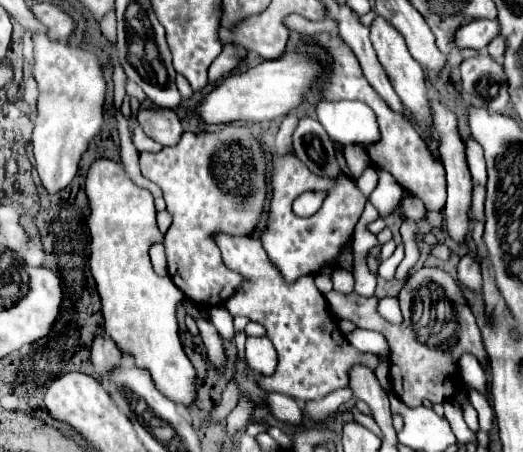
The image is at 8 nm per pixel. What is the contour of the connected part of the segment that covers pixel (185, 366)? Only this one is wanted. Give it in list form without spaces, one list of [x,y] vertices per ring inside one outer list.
[[[99,158],[89,168],[85,192],[91,210],[87,220],[91,232],[89,266],[103,302],[105,332],[121,352],[135,358],[137,368],[151,374],[163,396],[189,408],[197,402],[197,372],[181,346],[175,318],[175,308],[185,296],[169,278],[159,278],[149,260],[151,244],[161,240],[153,196],[135,186],[121,164],[107,158]]]

